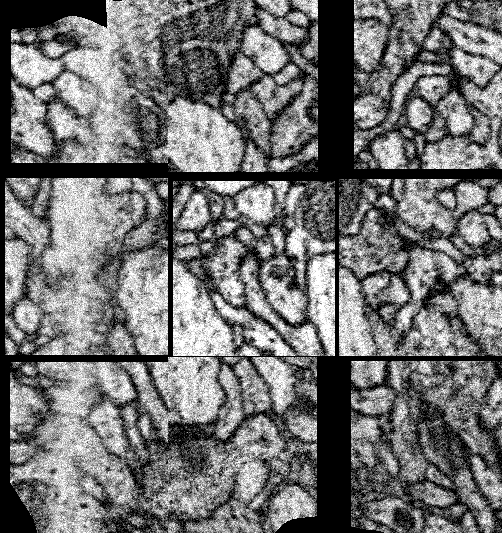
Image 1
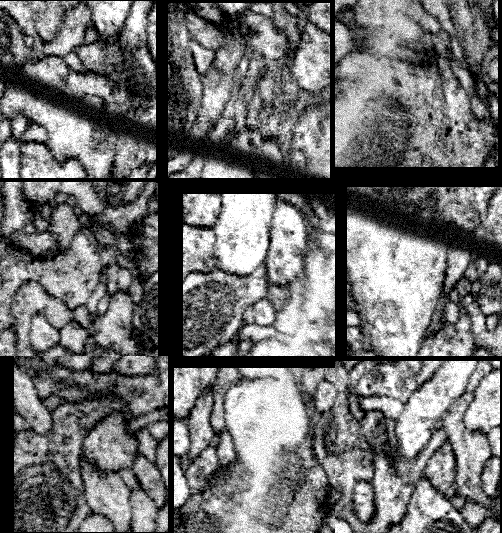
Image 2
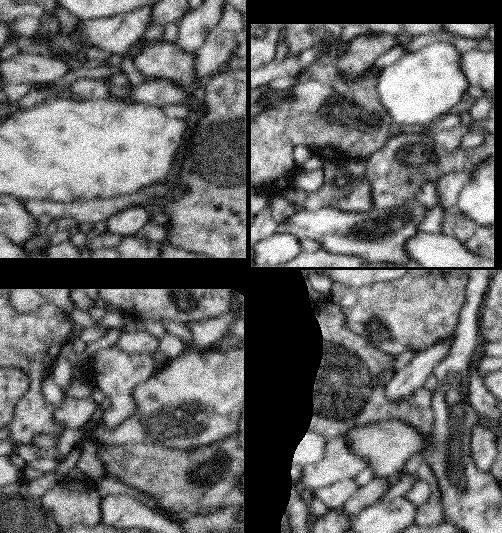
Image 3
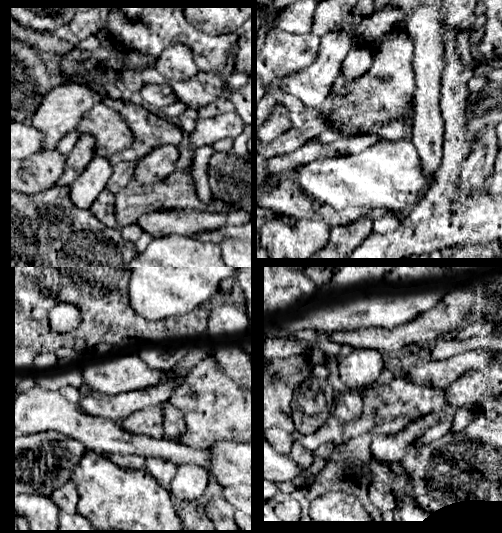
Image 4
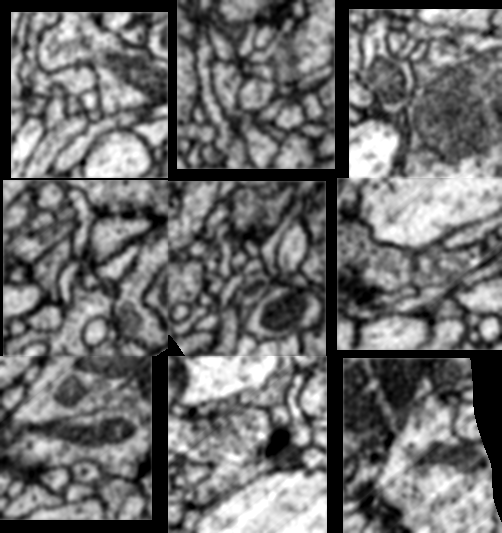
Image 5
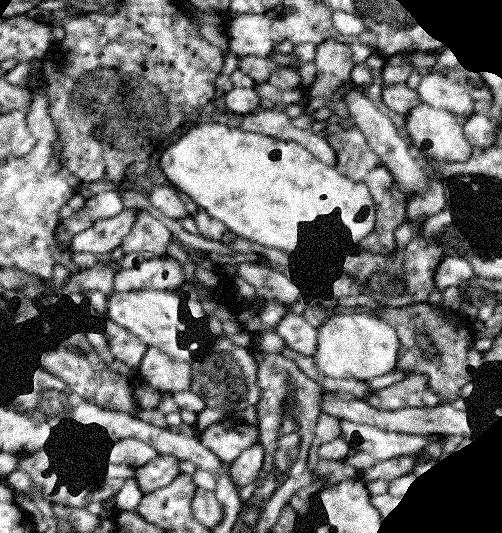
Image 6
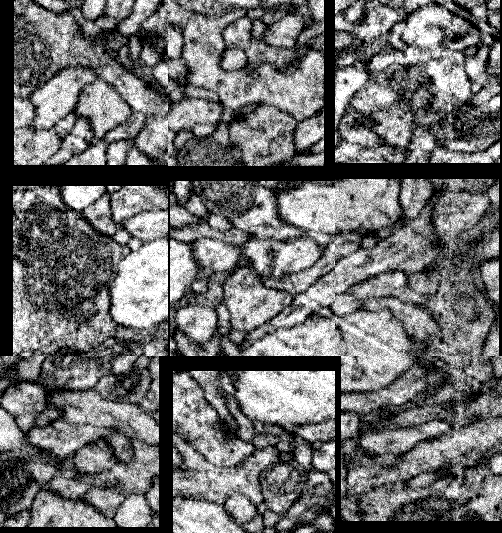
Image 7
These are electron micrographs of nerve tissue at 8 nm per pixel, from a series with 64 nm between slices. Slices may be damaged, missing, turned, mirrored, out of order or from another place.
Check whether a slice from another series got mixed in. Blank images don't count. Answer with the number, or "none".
none

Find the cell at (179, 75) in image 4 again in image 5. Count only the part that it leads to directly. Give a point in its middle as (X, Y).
(255, 94)

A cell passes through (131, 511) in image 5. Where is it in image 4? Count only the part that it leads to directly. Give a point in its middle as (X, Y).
(288, 244)

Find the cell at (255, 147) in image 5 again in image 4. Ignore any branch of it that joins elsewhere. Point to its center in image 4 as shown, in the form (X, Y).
(161, 162)

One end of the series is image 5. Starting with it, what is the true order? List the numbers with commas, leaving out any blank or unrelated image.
5, 6, 3, 2, 1, 7, 4

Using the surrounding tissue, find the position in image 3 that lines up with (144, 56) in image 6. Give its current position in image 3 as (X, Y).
(237, 210)

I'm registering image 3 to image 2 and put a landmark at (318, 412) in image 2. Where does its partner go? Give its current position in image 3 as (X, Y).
(431, 137)

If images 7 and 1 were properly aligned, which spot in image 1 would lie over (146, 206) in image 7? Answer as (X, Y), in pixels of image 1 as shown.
(269, 118)

